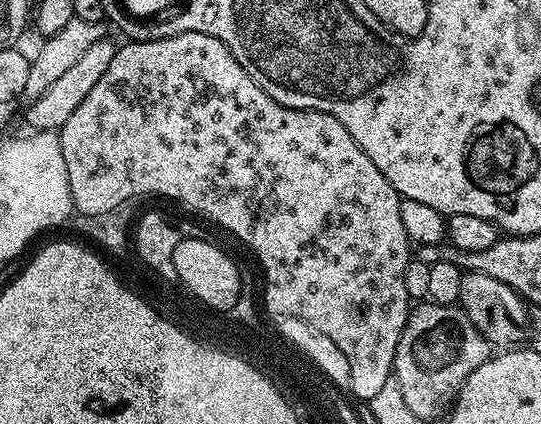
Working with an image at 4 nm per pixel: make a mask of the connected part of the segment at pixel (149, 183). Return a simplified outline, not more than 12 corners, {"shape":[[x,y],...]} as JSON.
{"shape":[[205,34],[129,41],[59,131],[73,208],[170,197],[361,403],[411,312],[402,198]]}

